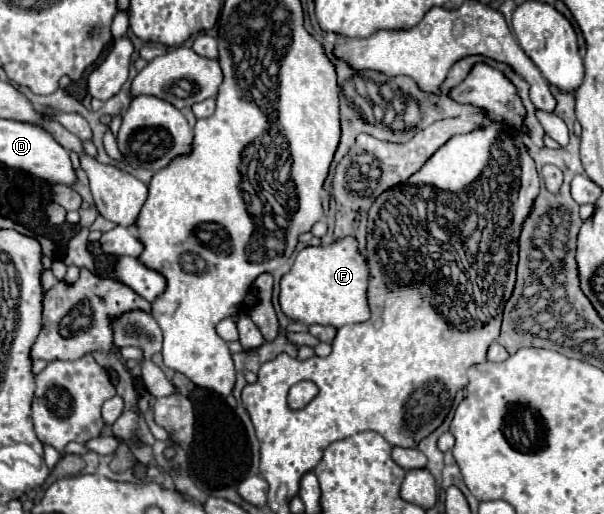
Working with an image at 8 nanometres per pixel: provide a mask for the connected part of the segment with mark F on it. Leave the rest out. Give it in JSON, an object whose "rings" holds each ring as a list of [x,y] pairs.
{"rings":[[[352,236],[336,240],[330,246],[306,246],[304,250],[298,252],[290,272],[284,274],[282,280],[280,280],[280,306],[282,306],[282,312],[288,318],[304,322],[304,324],[332,324],[334,328],[340,328],[344,324],[366,322],[370,318],[368,296],[366,296],[368,278],[370,278],[370,270],[368,270],[366,258],[360,254],[358,240],[354,240]]]}

